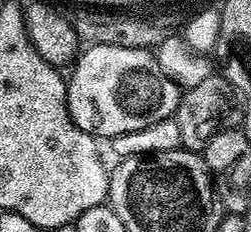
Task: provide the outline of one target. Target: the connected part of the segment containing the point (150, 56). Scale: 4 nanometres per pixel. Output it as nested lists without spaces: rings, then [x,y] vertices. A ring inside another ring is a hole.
[[[98,43],[91,49],[94,50],[87,57],[82,55],[77,58],[74,74],[69,74],[66,86],[68,111],[85,133],[91,133],[96,139],[109,139],[140,131],[152,123],[160,123],[160,119],[173,117],[178,110],[180,87],[171,77],[164,75],[157,56],[149,48],[126,49],[124,46]]]

